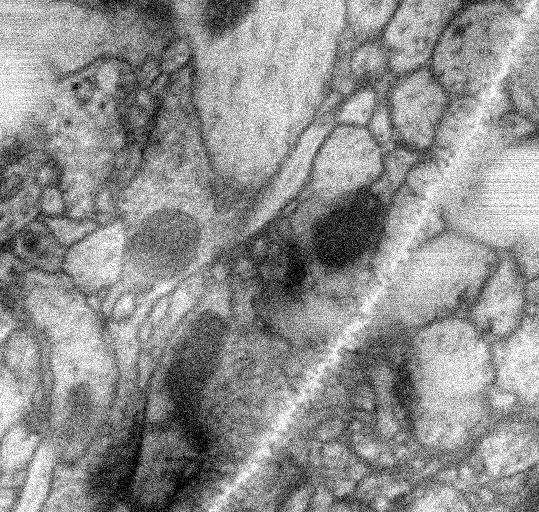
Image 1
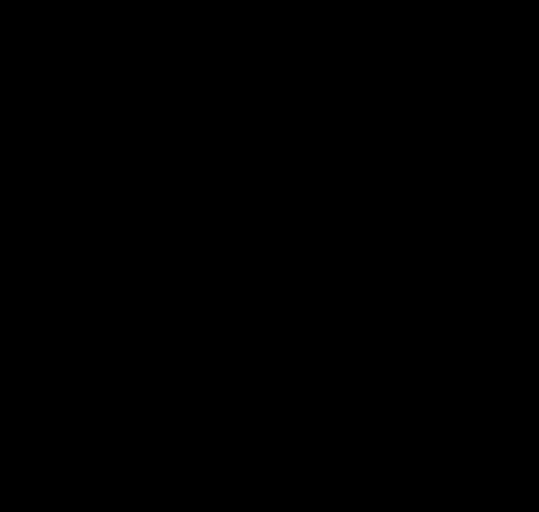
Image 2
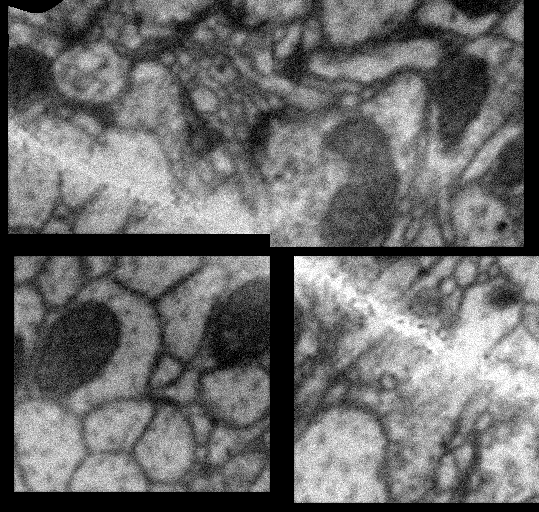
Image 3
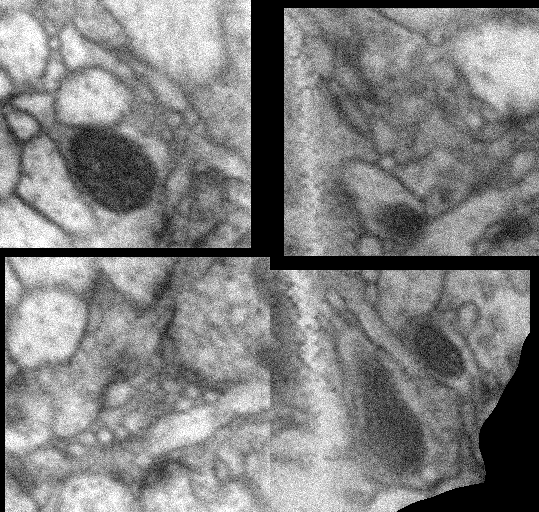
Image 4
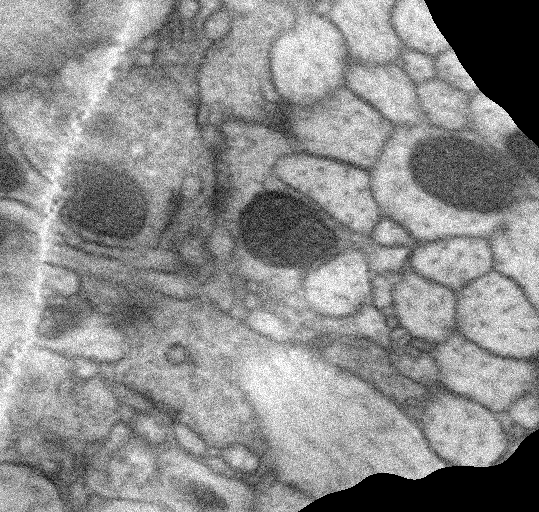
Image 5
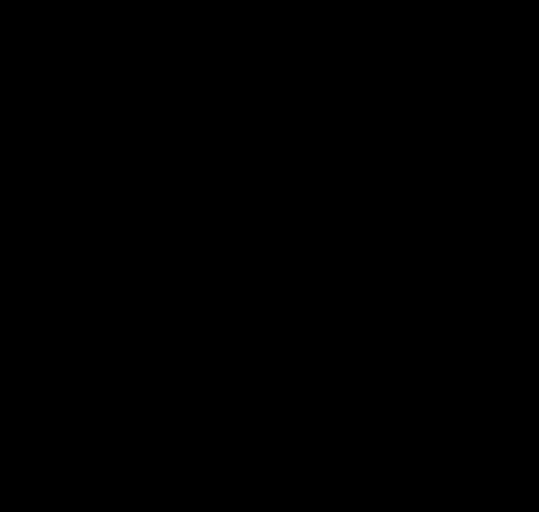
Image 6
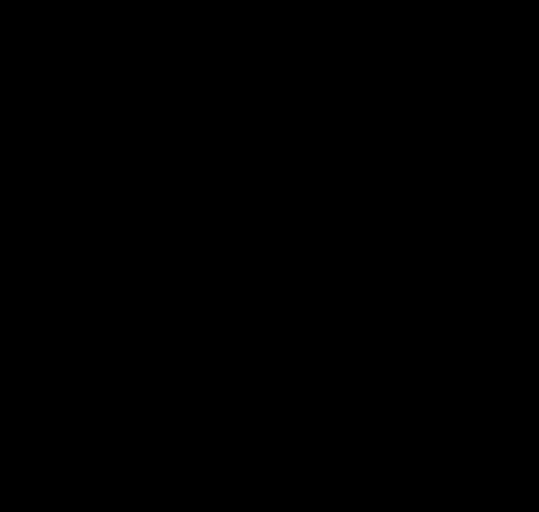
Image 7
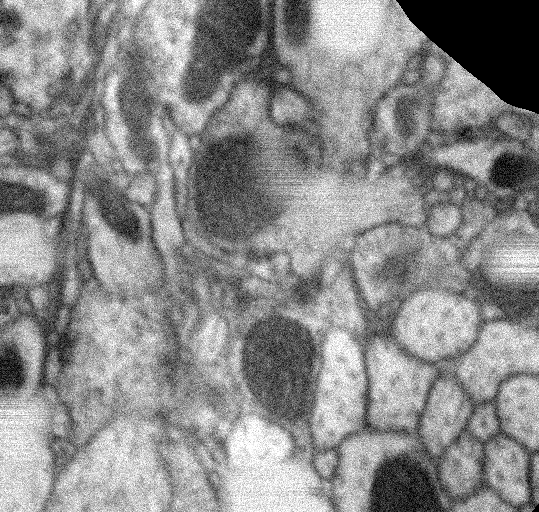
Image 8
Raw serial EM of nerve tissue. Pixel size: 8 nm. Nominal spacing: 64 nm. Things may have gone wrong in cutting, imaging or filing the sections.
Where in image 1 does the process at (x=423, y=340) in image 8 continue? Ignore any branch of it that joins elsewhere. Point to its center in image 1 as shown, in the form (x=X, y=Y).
(x=454, y=357)

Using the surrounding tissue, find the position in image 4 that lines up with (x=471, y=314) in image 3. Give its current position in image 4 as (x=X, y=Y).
(x=373, y=207)

